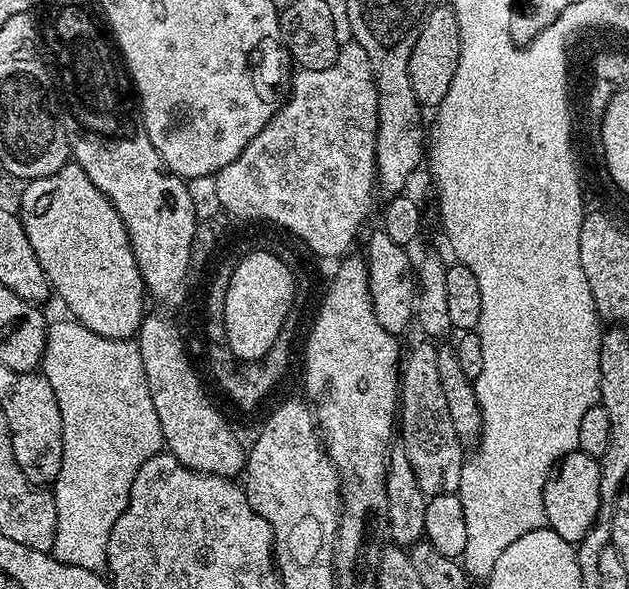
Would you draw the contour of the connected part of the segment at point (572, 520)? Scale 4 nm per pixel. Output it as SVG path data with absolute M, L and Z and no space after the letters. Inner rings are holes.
M579 448L559 458L550 468L544 485L544 521L547 529L558 532L562 540L578 543L594 524L600 511L598 484L600 464L597 459L582 453Z

